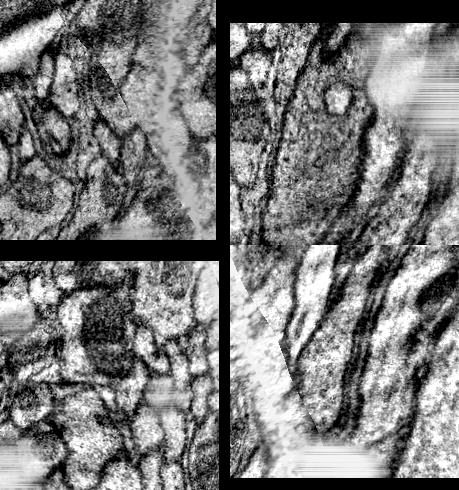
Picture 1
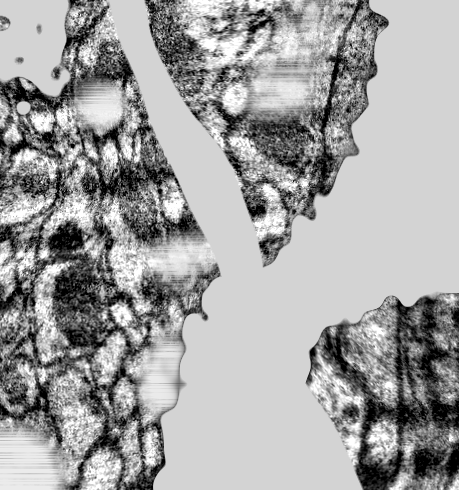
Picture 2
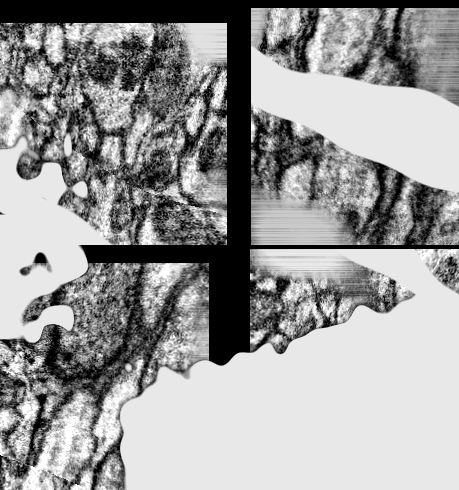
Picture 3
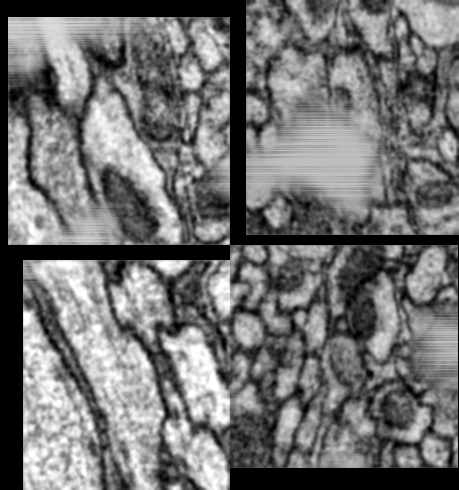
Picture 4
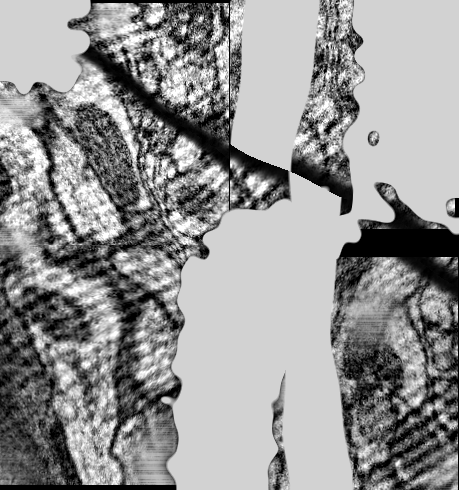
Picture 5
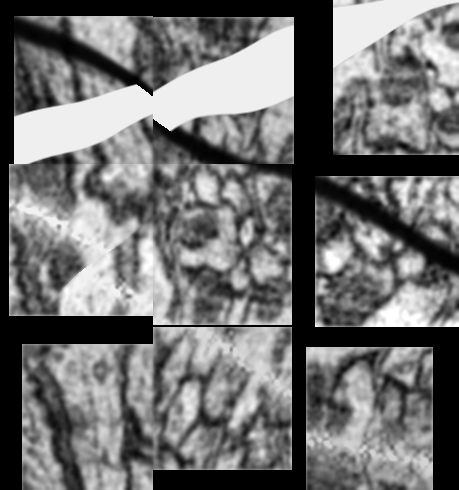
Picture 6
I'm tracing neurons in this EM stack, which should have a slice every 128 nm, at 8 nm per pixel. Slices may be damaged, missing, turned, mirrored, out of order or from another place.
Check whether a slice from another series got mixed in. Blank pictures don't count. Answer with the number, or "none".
none

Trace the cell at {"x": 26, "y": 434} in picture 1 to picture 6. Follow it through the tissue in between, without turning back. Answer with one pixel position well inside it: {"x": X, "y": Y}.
{"x": 337, "y": 486}

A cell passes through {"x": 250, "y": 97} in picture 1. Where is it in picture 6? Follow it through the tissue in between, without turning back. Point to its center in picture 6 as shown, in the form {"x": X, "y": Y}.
{"x": 208, "y": 237}

